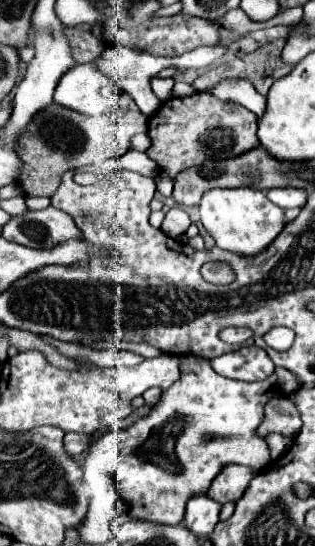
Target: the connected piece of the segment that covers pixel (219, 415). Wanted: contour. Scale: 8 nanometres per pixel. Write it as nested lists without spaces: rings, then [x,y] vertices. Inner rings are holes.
[[[187,354],[179,356],[179,362],[181,378],[163,392],[161,400],[145,418],[127,430],[119,430],[127,442],[121,448],[123,460],[117,486],[121,496],[131,504],[129,516],[159,520],[159,524],[179,524],[187,496],[207,492],[223,464],[243,464],[255,470],[267,468],[271,464],[269,448],[263,438],[255,436],[255,428],[273,392],[293,394],[299,388],[295,376],[285,368],[275,368],[275,372],[261,382],[239,382],[215,374],[207,358]],[[153,424],[157,424],[159,448],[153,448]],[[203,434],[217,434],[217,438],[205,442]],[[161,446],[167,446],[167,460],[165,448],[161,450]],[[161,468],[165,470],[163,476]]]

